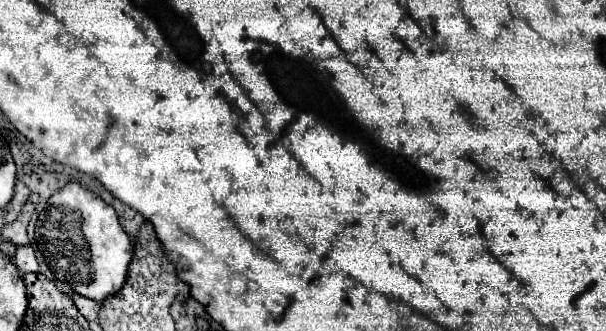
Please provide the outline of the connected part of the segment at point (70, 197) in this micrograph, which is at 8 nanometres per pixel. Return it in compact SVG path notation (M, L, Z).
M67 183L49 197L47 207L37 219L35 241L55 279L67 283L75 293L87 299L103 303L119 293L127 279L133 257L131 239L123 231L113 207L79 183Z

